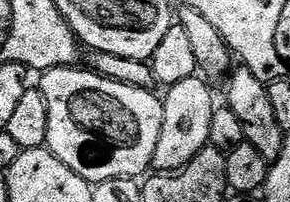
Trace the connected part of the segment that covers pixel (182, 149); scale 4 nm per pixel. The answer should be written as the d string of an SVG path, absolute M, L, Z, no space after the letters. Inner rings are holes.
M202 76L181 79L181 83L166 90L167 97L162 98L163 118L161 135L157 139L157 151L153 151L152 166L158 172L168 173L185 167L202 149L209 145L209 126L213 120L213 111L217 101L211 98L210 84Z

